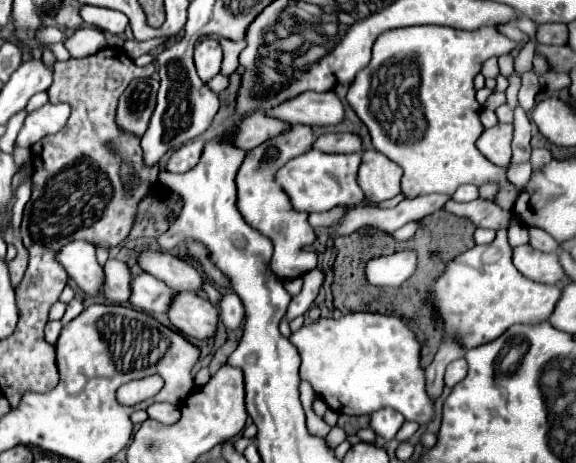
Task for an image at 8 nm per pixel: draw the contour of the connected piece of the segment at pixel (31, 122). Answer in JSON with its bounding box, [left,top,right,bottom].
[16,104,70,148]

